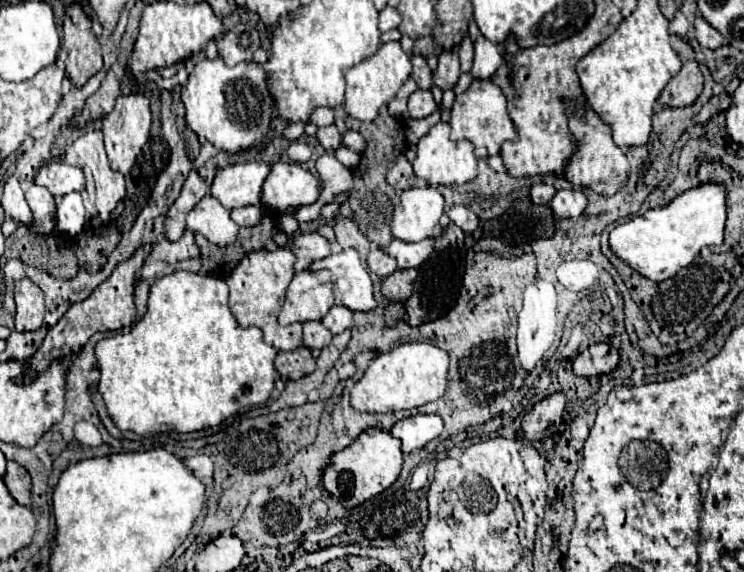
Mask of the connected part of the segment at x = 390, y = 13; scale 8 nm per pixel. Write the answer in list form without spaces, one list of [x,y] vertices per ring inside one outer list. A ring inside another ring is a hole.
[[[386,6],[382,12],[380,12],[380,18],[378,18],[378,28],[380,32],[386,32],[386,30],[392,30],[392,28],[398,28],[400,24],[400,14],[396,8],[392,6]]]

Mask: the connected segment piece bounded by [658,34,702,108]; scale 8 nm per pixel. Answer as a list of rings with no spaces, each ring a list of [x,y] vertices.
[[[672,34],[670,44],[682,60],[682,70],[672,76],[668,86],[662,90],[658,102],[662,106],[684,108],[684,106],[690,106],[700,96],[700,92],[702,92],[702,72],[698,68],[698,62],[694,60],[694,50],[688,44],[688,40]]]

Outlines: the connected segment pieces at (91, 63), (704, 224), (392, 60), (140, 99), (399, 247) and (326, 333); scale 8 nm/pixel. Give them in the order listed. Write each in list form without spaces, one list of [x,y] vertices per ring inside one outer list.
[[[80,4],[66,8],[60,58],[64,58],[66,72],[76,86],[84,86],[90,76],[102,70],[102,50],[92,32],[92,22]]]
[[[706,182],[678,194],[668,206],[648,210],[646,214],[616,226],[610,232],[610,248],[636,272],[650,280],[672,278],[678,270],[690,266],[704,246],[720,246],[726,228],[726,188],[718,182]]]
[[[400,42],[382,44],[372,58],[366,58],[364,62],[356,64],[346,72],[346,100],[344,100],[346,114],[362,122],[372,122],[380,106],[388,104],[388,100],[408,80],[410,72],[412,72],[412,64],[408,54],[404,54],[404,50],[400,48]]]
[[[130,94],[130,96],[118,96],[114,110],[102,118],[102,132],[104,132],[104,144],[106,152],[112,164],[112,170],[128,174],[130,168],[136,162],[136,156],[140,154],[142,146],[148,140],[150,134],[150,102],[142,94]]]
[[[430,238],[414,242],[414,244],[408,244],[408,242],[402,242],[402,240],[392,240],[390,246],[386,248],[386,254],[396,258],[398,270],[418,268],[430,256],[432,246],[434,246],[434,242]]]
[[[306,322],[304,324],[304,346],[310,350],[322,350],[332,340],[330,330],[326,330],[320,322]]]

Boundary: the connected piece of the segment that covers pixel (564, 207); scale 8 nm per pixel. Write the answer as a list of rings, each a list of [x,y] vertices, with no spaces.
[[[558,190],[548,206],[556,218],[578,218],[586,204],[586,196],[580,190]]]

